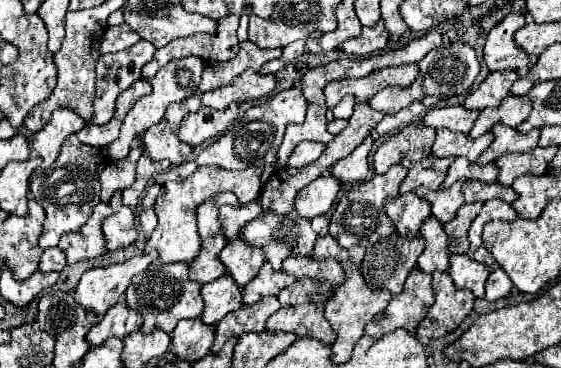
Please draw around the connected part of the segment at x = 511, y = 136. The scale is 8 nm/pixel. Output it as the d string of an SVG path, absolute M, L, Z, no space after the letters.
M495 124L491 132L495 134L493 144L477 158L481 166L495 162L503 152L533 152L539 142L539 128L533 128L529 134L521 134L511 126Z

